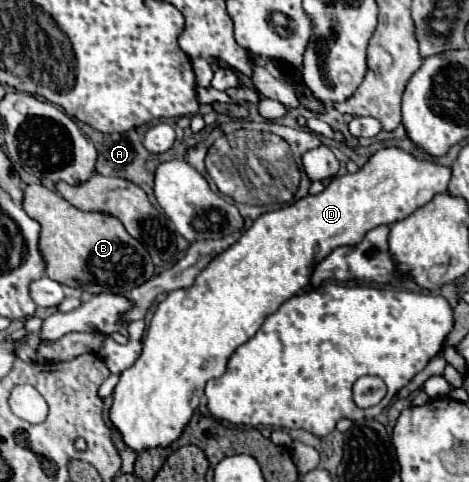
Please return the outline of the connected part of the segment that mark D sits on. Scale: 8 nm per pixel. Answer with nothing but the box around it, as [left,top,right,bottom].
[110,146,452,452]

